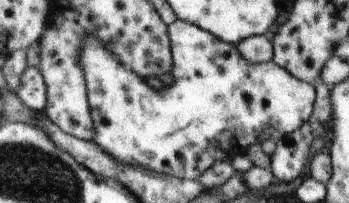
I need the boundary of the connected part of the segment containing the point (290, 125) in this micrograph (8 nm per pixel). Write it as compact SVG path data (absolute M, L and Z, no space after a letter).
M179 18L169 25L169 34L174 56L174 70L170 72L173 84L165 85L165 88L152 86L127 65L115 60L102 40L87 34L82 62L96 126L92 142L117 162L149 168L180 179L198 180L215 163L246 154L253 144L262 144L265 139L277 141L293 134L314 114L317 102L315 86L299 80L281 65L273 61L251 64L236 45L227 44L214 33Z

